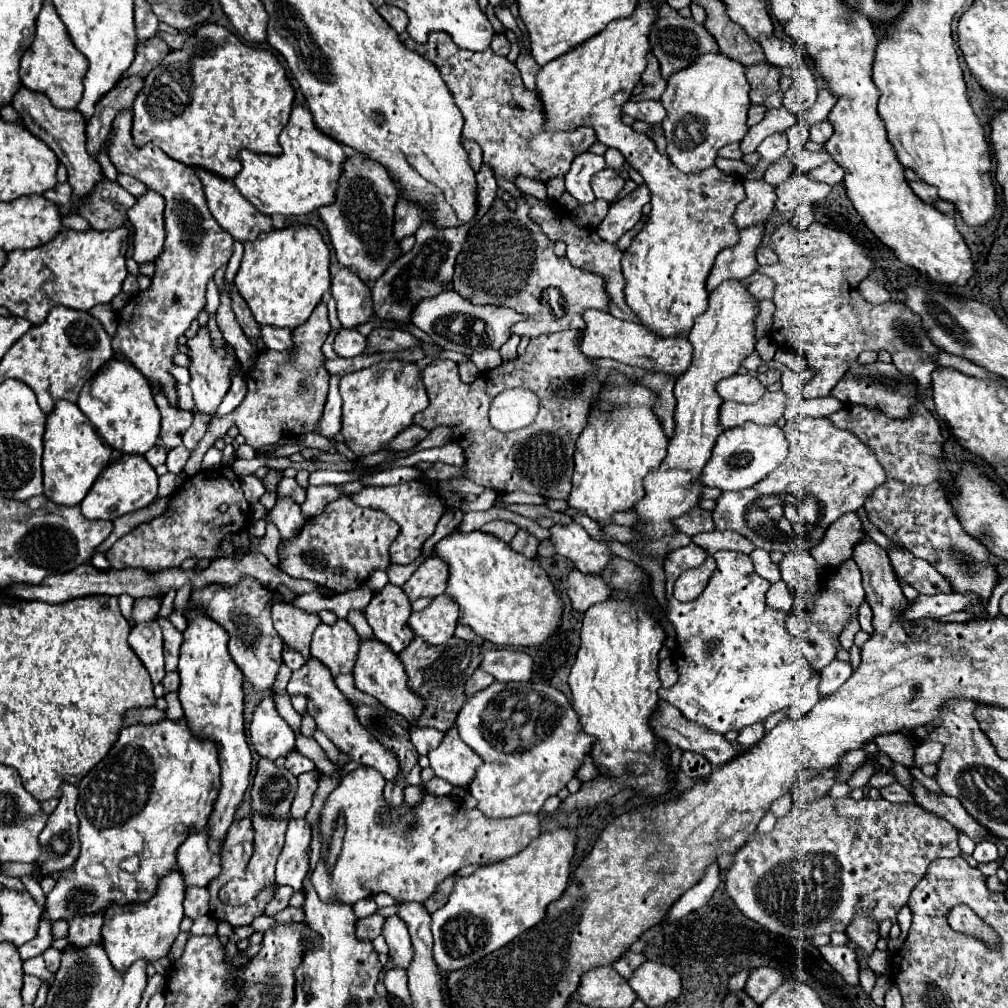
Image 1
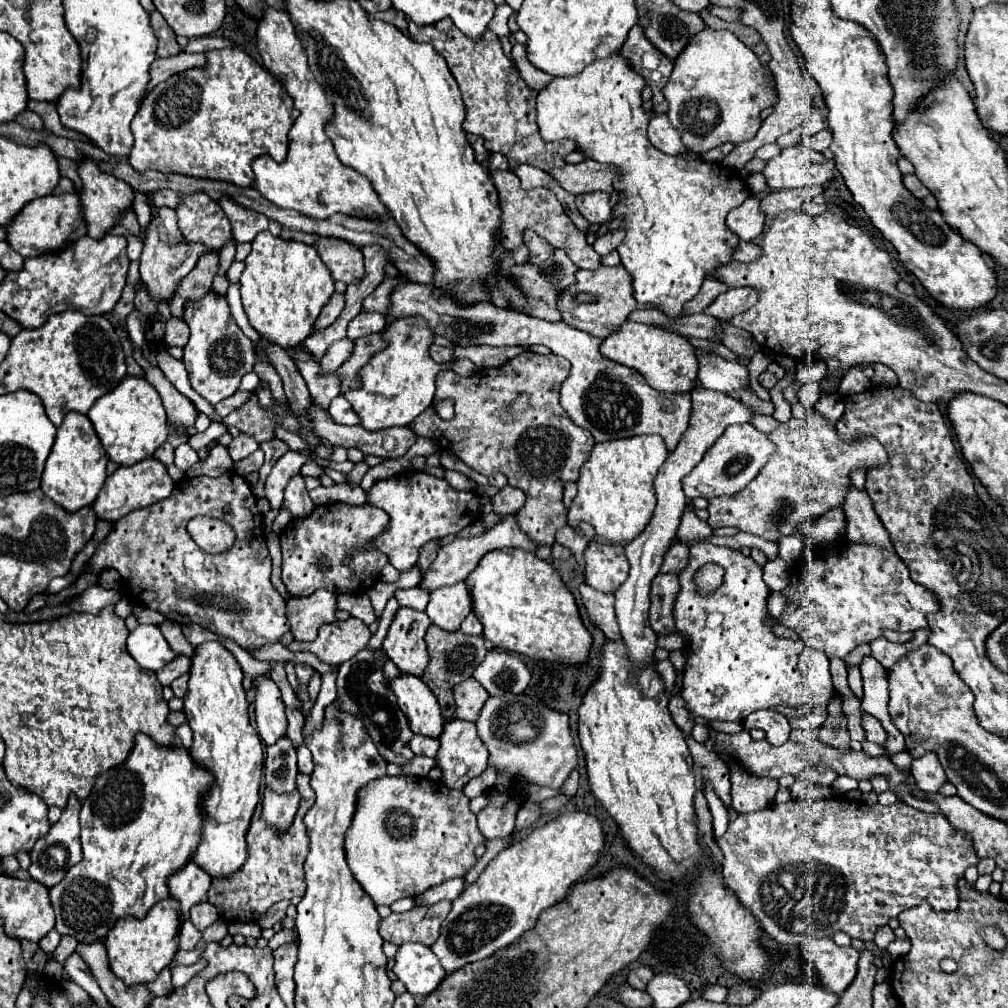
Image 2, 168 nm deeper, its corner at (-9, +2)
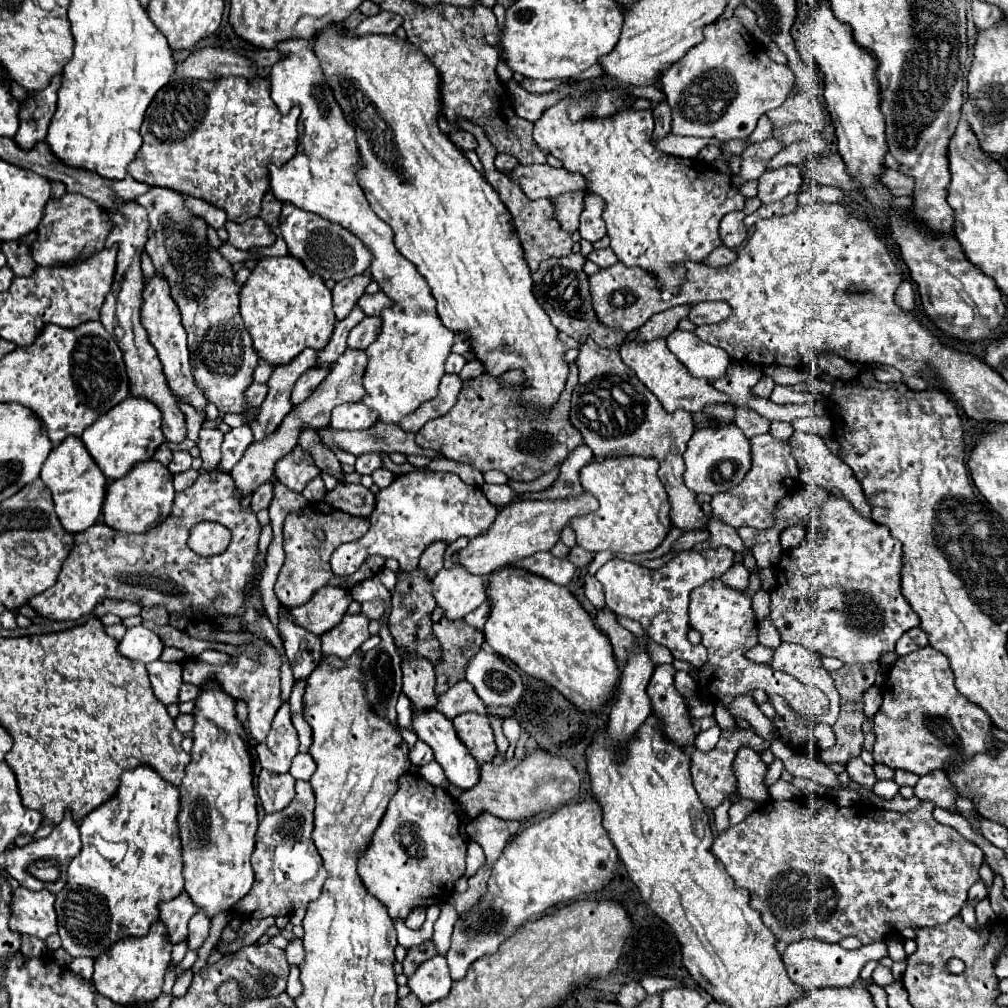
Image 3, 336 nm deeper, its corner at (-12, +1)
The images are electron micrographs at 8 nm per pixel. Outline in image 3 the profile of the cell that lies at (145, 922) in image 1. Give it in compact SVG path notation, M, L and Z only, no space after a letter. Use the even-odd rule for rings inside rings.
M154 922L150 934L144 938L122 938L116 942L116 946L108 948L100 958L96 958L92 976L94 986L102 996L124 1006L152 1002L162 992L164 974L172 960L170 954L172 944L168 938L164 938L164 926L160 926L160 922Z

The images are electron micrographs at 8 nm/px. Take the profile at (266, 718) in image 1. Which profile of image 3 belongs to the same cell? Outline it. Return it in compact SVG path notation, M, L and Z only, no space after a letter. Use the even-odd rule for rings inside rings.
M254 638L252 644L244 644L240 646L242 654L234 656L232 664L224 664L224 666L212 666L212 664L204 664L200 660L184 660L182 662L182 678L184 682L192 682L196 686L202 686L210 676L214 676L220 686L234 696L236 700L246 700L248 702L248 718L250 718L250 736L256 742L264 742L264 738L268 736L268 730L272 726L272 718L276 716L276 710L282 706L282 698L280 698L280 656L276 654L276 650L266 644L262 638Z

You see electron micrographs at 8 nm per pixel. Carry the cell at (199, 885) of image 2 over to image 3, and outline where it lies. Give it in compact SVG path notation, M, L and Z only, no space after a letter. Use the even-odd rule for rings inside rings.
M180 894L172 898L172 902L160 904L160 920L166 924L168 938L176 944L188 936L188 920L196 914L196 906L192 906L188 894Z

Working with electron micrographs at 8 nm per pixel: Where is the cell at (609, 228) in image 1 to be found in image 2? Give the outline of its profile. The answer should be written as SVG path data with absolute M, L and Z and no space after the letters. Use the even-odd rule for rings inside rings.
M617 229L617 231L613 231L613 233L607 233L607 235L599 237L599 239L595 239L595 243L593 243L595 253L597 253L597 255L609 255L611 251L617 249L617 245L621 243L621 237L625 237L625 233L621 233L621 231Z

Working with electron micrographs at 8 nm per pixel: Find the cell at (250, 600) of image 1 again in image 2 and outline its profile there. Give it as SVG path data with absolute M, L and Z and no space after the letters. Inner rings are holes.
M235 471L217 479L183 479L167 499L119 519L83 565L83 571L91 569L97 575L101 569L115 569L131 603L139 601L181 625L185 621L201 625L233 639L243 649L277 643L289 631L289 621L285 617L285 601L269 581L271 557L261 521L263 515L255 507L251 487ZM225 507L229 507L229 513L225 513ZM195 515L227 521L235 531L233 547L221 555L201 551L185 529L187 521Z

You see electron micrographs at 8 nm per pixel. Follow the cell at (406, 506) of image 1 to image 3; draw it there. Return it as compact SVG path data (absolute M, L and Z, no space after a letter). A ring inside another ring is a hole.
M410 472L410 474L402 474L402 476L396 476L396 480L388 488L382 488L376 494L376 508L370 514L372 528L368 530L368 534L364 534L354 544L348 542L348 544L338 546L336 552L332 554L330 564L332 564L332 570L336 570L338 576L350 576L362 566L362 562L368 556L378 554L378 556L384 556L384 558L398 560L400 570L414 570L418 566L418 558L420 558L422 550L428 544L432 544L436 540L454 542L460 536L474 538L474 536L486 532L492 526L496 514L498 514L498 508L492 506L486 500L482 490L478 486L470 486L470 484L462 482L456 474L444 474L444 472L430 472L430 474L426 474L426 472Z

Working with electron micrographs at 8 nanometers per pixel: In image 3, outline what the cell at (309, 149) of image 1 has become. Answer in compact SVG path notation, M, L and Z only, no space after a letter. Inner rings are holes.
M292 38L280 42L276 48L284 58L280 58L270 70L272 100L282 114L300 106L302 114L298 130L302 130L302 136L298 140L298 152L288 164L268 168L270 190L280 202L296 204L306 212L314 212L350 230L372 252L374 260L370 264L370 274L380 284L382 292L386 292L396 304L380 314L382 332L366 350L368 366L364 388L368 394L362 402L378 414L378 422L398 424L404 416L410 416L438 394L438 384L444 376L444 360L454 344L454 334L440 322L436 300L432 298L424 276L396 250L392 228L376 216L356 180L360 164L356 136L322 76L310 40Z

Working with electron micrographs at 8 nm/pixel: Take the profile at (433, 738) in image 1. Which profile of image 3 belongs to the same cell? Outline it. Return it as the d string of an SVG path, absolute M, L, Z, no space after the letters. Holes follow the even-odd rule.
M418 740L416 746L410 750L410 762L412 764L418 764L418 766L424 766L424 764L428 764L432 760L434 760L434 754L432 754L430 746L426 742Z

